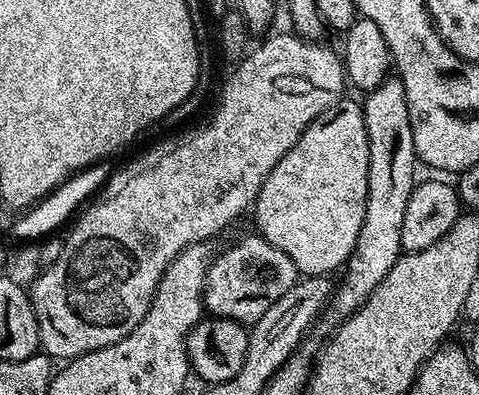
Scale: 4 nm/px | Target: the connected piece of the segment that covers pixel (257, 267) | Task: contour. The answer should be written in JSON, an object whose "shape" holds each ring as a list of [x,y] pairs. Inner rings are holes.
{"shape":[[[261,236],[243,237],[228,249],[220,253],[218,250],[207,266],[203,308],[210,316],[233,319],[249,327],[261,319],[261,315],[265,315],[265,311],[269,311],[269,307],[273,307],[273,303],[277,303],[277,299],[281,299],[281,295],[285,295],[296,280],[295,264],[285,251],[273,247],[273,243]]]}

